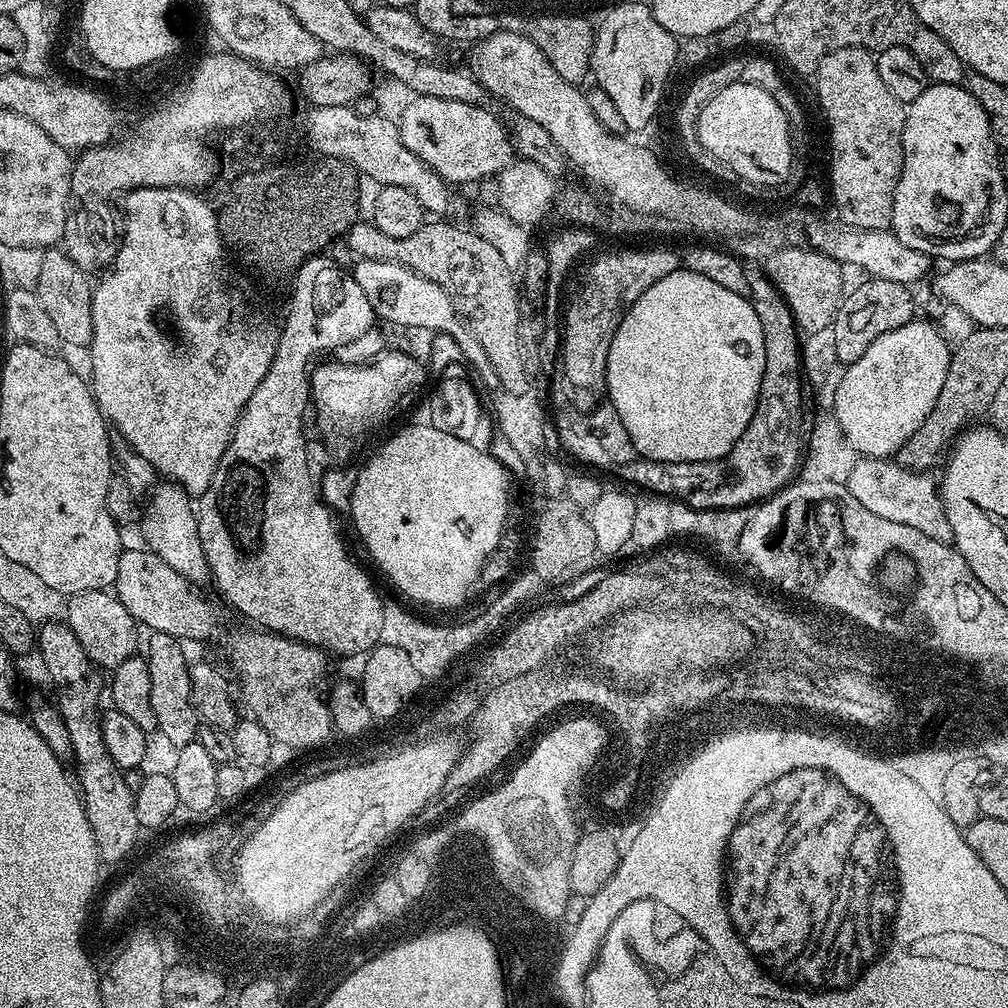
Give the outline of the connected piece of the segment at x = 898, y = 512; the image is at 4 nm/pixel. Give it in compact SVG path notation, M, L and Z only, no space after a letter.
M873 458L869 463L860 464L853 473L852 488L850 494L866 506L866 510L878 514L878 518L887 518L890 522L902 522L902 526L914 526L914 530L926 534L926 538L934 538L943 544L952 544L952 531L950 530L950 518L944 509L944 498L940 495L937 481L931 480L931 475L912 472L909 468L902 467L892 458Z

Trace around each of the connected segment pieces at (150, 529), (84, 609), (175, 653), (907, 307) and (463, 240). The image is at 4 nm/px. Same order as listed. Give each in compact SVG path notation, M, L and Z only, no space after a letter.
M160 482L152 489L146 503L148 509L144 512L144 521L141 522L140 528L144 531L143 543L147 551L162 558L166 566L174 566L174 570L187 576L193 585L200 586L204 579L206 581L209 579L210 573L198 534L197 509L188 493L175 482Z
M99 588L98 590L86 590L67 597L66 614L67 612L66 623L68 629L76 635L78 642L82 642L86 654L97 668L114 670L118 666L122 666L122 662L126 662L126 658L137 655L139 648L136 647L139 644L141 647L142 644L142 636L140 640L141 629L138 627L136 619L130 614L130 610L126 610L126 606L122 606L122 602L111 591Z
M154 632L147 637L146 659L150 670L150 706L154 706L156 732L164 735L172 743L173 749L193 743L196 731L202 723L196 713L196 703L192 701L190 686L190 659L184 653L185 645L165 632Z
M865 279L856 289L849 291L840 302L840 309L836 312L836 320L832 323L830 337L832 336L831 351L835 352L836 359L841 365L854 363L874 342L874 338L882 338L890 330L898 330L898 326L908 324L914 319L912 312L916 304L912 301L913 289L907 284L896 281Z
M357 222L347 232L346 239L353 257L392 260L437 283L452 299L458 315L468 321L476 337L482 342L486 354L489 355L490 365L500 379L500 385L514 389L528 387L527 368L522 364L516 330L516 307L522 303L522 296L516 293L516 284L512 281L514 272L502 262L498 250L467 227L455 228L452 224L432 224L432 222L425 222L418 230L414 230L414 234L410 234L410 238L390 238L390 234L382 234L382 230L378 230L378 226L370 222Z

